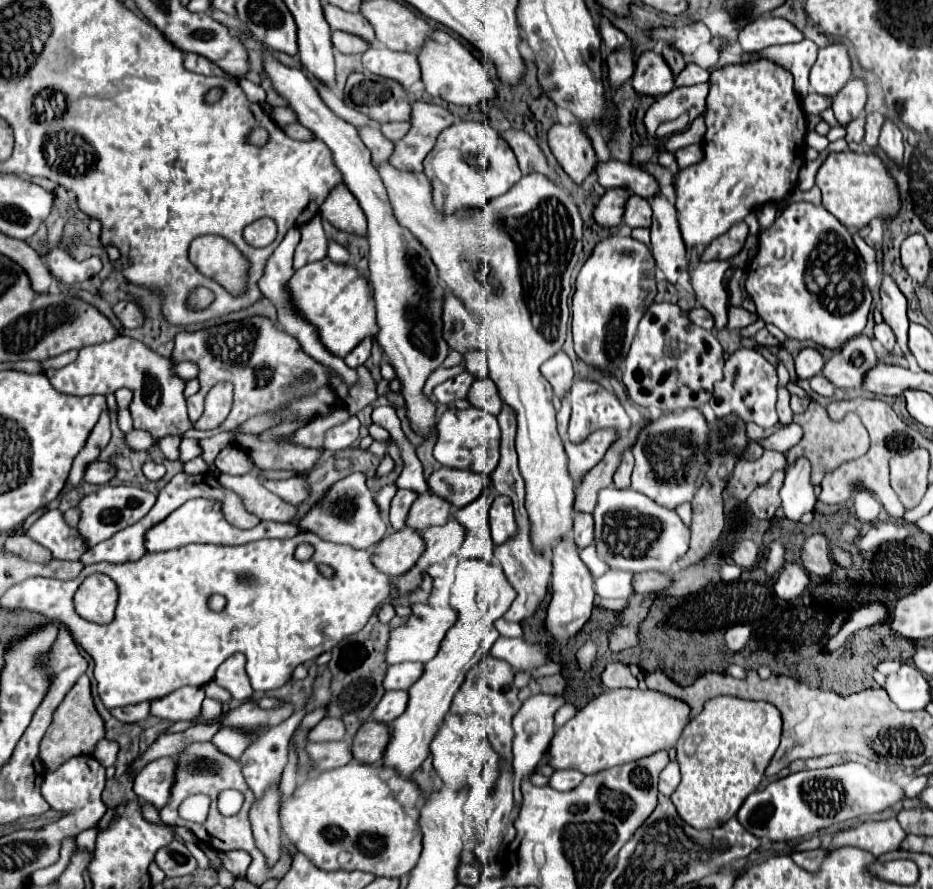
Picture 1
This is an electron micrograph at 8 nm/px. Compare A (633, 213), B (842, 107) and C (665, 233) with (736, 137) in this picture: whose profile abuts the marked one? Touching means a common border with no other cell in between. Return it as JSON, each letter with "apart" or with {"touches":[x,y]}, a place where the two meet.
{"A":"apart","B":"apart","C":{"touches":[679,228]}}

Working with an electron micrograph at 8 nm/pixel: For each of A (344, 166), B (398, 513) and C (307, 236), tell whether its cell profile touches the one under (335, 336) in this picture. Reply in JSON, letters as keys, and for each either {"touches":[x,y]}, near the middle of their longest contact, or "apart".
{"A":{"touches":[375,306]},"B":"apart","C":{"touches":[311,262]}}

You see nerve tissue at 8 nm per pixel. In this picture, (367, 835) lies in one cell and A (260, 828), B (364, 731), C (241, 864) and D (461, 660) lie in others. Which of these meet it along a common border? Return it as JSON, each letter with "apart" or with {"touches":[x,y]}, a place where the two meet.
{"A":{"touches":[280,823]},"B":{"touches":[366,762]},"C":"apart","D":{"touches":[395,772]}}

